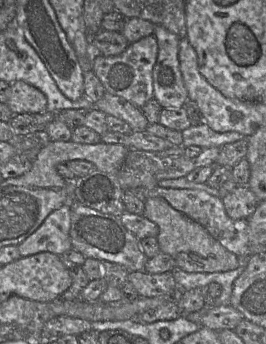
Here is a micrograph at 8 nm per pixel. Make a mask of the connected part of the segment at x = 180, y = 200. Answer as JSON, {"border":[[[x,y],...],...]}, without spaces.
{"border":[[[159,186],[149,191],[149,197],[164,198],[174,209],[202,225],[223,247],[240,259],[247,260],[250,257],[248,221],[247,219],[234,220],[230,218],[226,213],[221,197],[213,196],[203,190],[162,188]]]}

